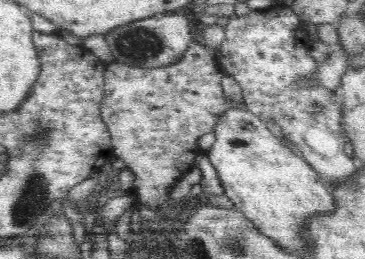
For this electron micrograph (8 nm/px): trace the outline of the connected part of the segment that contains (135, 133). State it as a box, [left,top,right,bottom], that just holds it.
[100,41,230,225]

